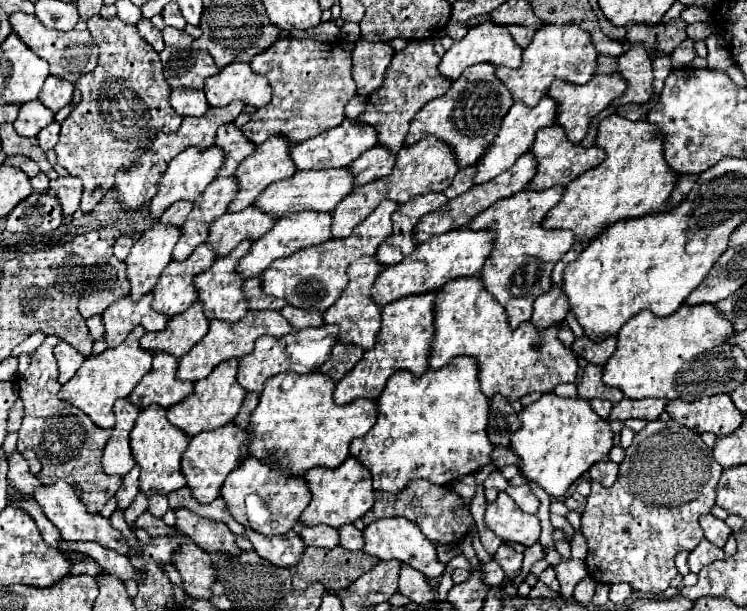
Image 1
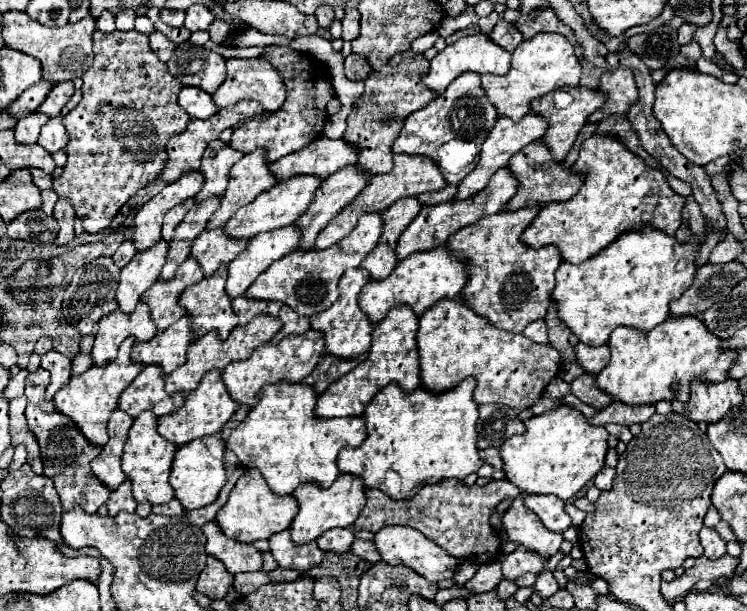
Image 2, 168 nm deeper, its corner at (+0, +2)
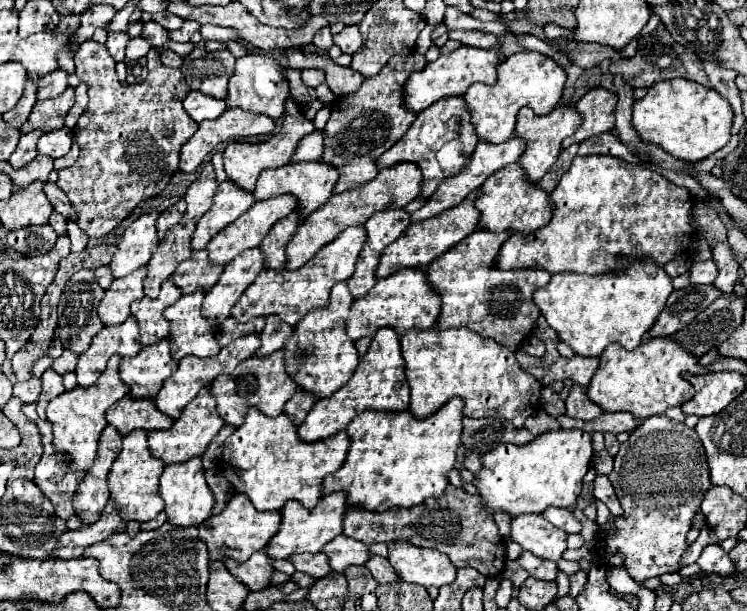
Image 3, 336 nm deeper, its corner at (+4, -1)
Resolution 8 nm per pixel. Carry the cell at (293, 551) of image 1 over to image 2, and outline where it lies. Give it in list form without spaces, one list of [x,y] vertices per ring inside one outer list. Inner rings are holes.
[[[280,531],[268,539],[270,551],[278,565],[282,569],[294,569],[294,571],[308,571],[310,567],[318,565],[322,561],[324,551],[316,543],[304,543],[296,545],[290,537],[290,531]]]

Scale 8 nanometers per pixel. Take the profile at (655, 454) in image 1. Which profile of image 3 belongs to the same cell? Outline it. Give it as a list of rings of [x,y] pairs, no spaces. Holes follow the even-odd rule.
[[[650,416],[648,420],[642,420],[624,444],[620,444],[620,452],[614,458],[614,470],[608,478],[626,516],[616,520],[618,536],[600,540],[602,550],[622,552],[626,570],[638,584],[666,572],[678,572],[678,560],[688,548],[686,534],[692,526],[694,512],[700,506],[704,492],[712,486],[704,446],[698,434],[682,422],[674,422],[666,416]]]

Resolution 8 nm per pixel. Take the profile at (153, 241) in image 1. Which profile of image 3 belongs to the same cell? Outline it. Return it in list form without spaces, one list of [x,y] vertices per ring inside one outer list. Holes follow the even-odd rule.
[[[142,266],[136,272],[112,282],[112,286],[106,290],[98,306],[98,316],[104,326],[122,324],[130,316],[130,304],[144,296],[142,290],[144,278],[146,278],[146,268]]]

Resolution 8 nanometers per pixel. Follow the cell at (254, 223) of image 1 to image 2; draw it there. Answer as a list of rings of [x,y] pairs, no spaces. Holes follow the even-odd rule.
[[[204,229],[194,241],[192,241],[192,257],[198,259],[202,265],[204,275],[212,275],[220,263],[230,263],[240,251],[244,251],[248,245],[248,239],[244,237],[232,237],[220,229]]]

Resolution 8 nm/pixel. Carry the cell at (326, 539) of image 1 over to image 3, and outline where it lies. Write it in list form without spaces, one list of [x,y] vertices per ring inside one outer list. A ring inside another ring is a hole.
[[[336,536],[332,542],[324,546],[324,554],[330,560],[330,566],[336,572],[344,572],[348,566],[364,566],[368,562],[370,548],[360,544],[358,540],[352,540],[348,536]]]

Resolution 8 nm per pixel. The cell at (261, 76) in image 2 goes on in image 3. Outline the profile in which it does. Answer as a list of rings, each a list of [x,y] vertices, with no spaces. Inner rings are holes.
[[[246,54],[236,60],[236,74],[228,82],[228,98],[226,98],[226,104],[230,108],[236,106],[278,120],[284,114],[284,104],[288,96],[290,96],[290,84],[286,78],[286,70],[274,58],[266,54]]]

